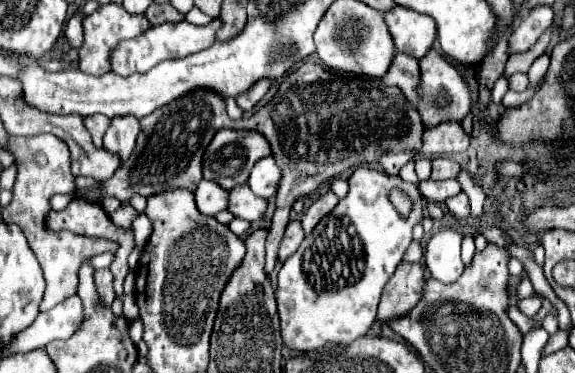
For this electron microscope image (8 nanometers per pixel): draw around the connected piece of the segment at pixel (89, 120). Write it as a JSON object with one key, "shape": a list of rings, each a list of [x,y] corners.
{"shape":[[[91,115],[91,117],[85,117],[85,127],[89,129],[89,133],[93,137],[93,143],[101,145],[105,129],[109,127],[109,119],[105,115]]]}

